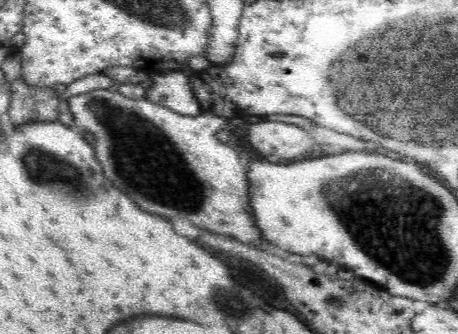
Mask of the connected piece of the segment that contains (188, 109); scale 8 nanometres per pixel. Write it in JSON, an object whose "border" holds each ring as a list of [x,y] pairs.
{"border":[[[186,69],[150,73],[152,86],[145,94],[145,100],[161,104],[182,116],[198,116],[200,104],[194,96],[190,72]]]}

